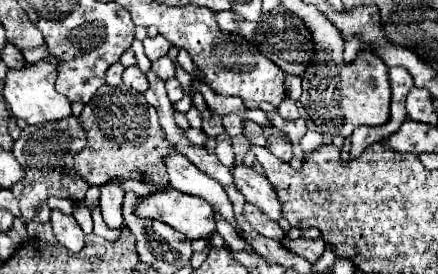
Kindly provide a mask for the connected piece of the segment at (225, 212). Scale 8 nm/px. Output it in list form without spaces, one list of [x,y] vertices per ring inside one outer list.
[[[180,153],[170,155],[166,159],[166,167],[168,167],[170,185],[174,189],[202,197],[204,201],[208,201],[208,205],[212,205],[212,211],[220,219],[224,219],[228,225],[238,229],[232,203],[230,203],[226,191],[224,191],[224,187],[218,181],[214,181],[212,177],[202,173],[188,157],[184,157]]]

